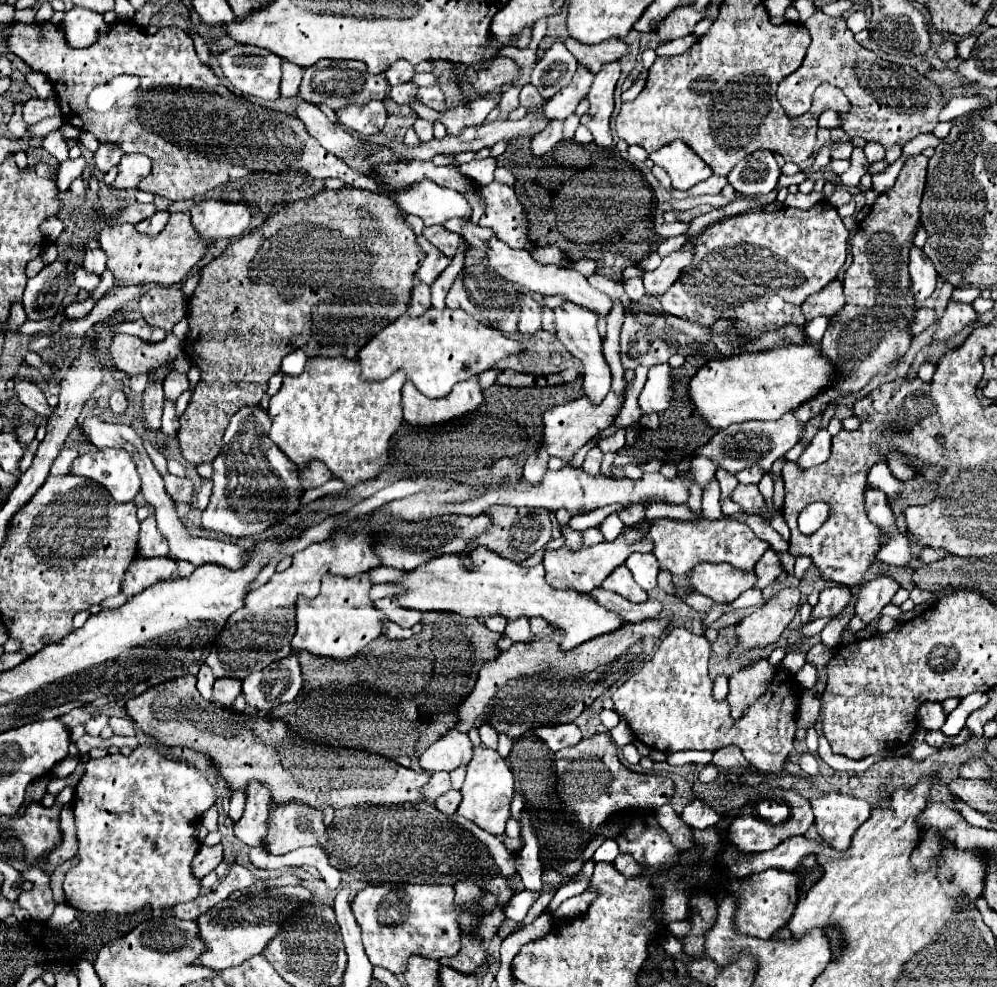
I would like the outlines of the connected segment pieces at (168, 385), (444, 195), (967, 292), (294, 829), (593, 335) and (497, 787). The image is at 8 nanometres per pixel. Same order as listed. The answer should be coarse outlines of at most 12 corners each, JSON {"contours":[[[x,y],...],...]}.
{"contours":[[[183,373],[167,375],[163,389],[175,401],[189,379]],[[437,183],[393,199],[425,225],[471,219],[467,199]],[[974,287],[954,289],[950,300],[971,304],[981,295]],[[271,805],[263,847],[285,855],[327,839],[323,813]],[[565,301],[553,309],[555,335],[583,361],[585,395],[599,403],[611,371],[597,313]],[[473,747],[459,815],[503,835],[513,773],[491,749]]]}

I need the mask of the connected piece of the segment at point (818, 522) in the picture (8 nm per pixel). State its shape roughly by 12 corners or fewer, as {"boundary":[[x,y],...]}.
{"boundary":[[811,503],[799,515],[799,531],[815,533],[829,515],[827,503]]}

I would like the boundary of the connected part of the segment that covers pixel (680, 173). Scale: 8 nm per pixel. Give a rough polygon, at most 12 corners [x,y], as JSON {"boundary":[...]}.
{"boundary":[[681,141],[667,143],[649,159],[687,191],[713,175]]}

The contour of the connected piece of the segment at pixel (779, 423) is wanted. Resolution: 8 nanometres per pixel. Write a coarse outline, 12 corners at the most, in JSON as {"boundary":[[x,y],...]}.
{"boundary":[[795,411],[775,421],[735,423],[695,457],[737,473],[773,461],[797,445]]}

